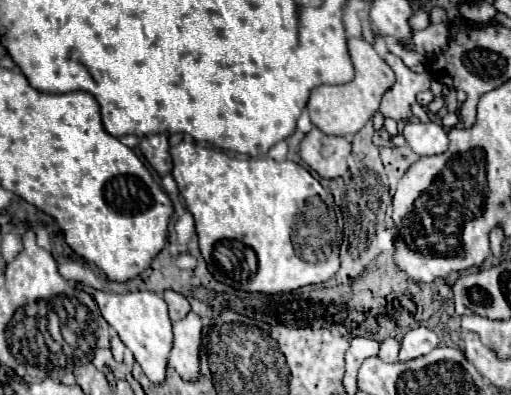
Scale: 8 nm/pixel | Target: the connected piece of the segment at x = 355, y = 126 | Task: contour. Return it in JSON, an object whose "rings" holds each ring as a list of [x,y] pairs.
{"rings":[[[349,38],[349,54],[355,66],[355,80],[351,80],[349,84],[343,86],[319,86],[311,92],[307,110],[309,116],[313,120],[313,124],[331,136],[347,136],[347,134],[357,134],[379,110],[381,98],[383,94],[391,88],[391,84],[395,82],[395,74],[389,68],[389,64],[385,60],[379,58],[379,54],[375,52],[375,48],[361,40],[361,38]]]}

